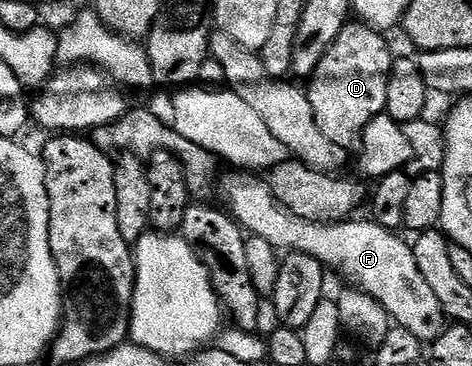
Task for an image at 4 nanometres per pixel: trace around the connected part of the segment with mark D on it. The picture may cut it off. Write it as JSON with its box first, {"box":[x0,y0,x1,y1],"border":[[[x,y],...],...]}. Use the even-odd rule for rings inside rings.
{"box":[308,24,395,148],"border":[[[346,24],[331,48],[319,60],[313,77],[308,79],[309,103],[315,112],[319,132],[327,136],[338,148],[345,148],[358,141],[373,117],[385,113],[387,84],[393,71],[395,54],[385,43],[386,35],[372,26]]]}

